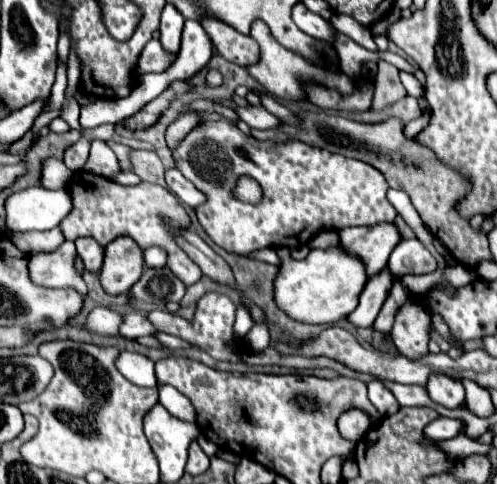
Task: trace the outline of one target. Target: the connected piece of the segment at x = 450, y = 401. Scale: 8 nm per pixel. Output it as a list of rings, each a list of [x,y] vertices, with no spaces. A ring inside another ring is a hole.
[[[430,376],[428,380],[428,396],[432,402],[444,408],[462,408],[466,404],[466,392],[462,382],[448,376]]]

